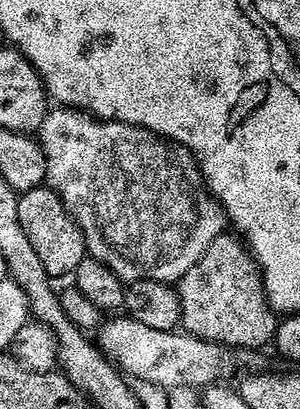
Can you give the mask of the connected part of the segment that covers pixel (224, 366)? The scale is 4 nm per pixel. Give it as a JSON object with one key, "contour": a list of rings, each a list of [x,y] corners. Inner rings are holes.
{"contour":[[[123,313],[115,316],[116,319],[104,318],[100,322],[97,328],[97,346],[120,372],[126,373],[132,380],[144,379],[147,383],[156,383],[161,389],[179,385],[202,389],[218,384],[222,380],[219,378],[231,371],[231,359],[227,356],[230,354],[225,353],[224,348],[217,343],[199,339],[179,329],[149,329],[149,325],[141,325],[141,321]]]}

